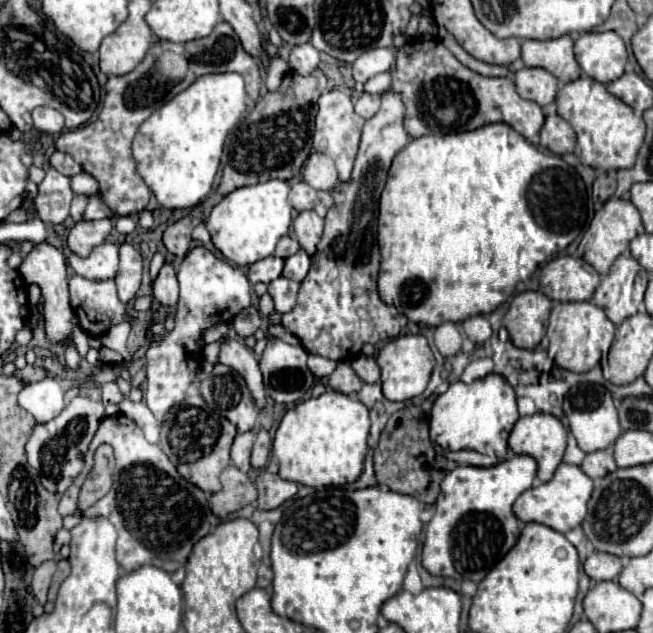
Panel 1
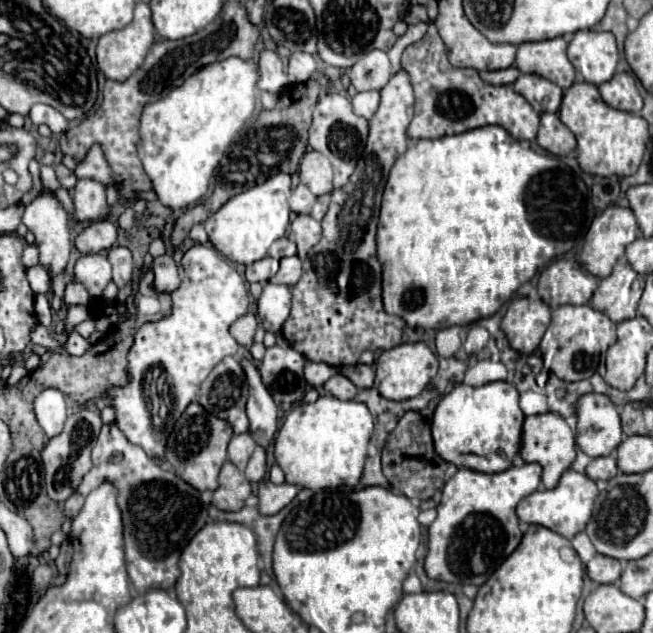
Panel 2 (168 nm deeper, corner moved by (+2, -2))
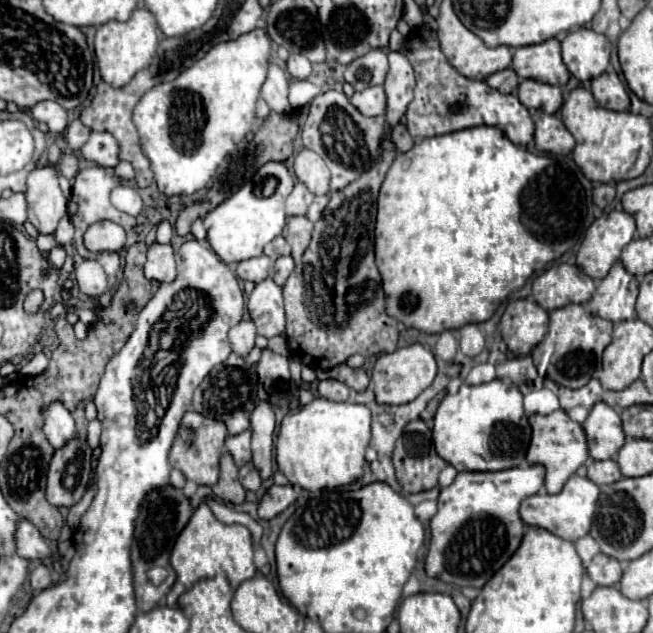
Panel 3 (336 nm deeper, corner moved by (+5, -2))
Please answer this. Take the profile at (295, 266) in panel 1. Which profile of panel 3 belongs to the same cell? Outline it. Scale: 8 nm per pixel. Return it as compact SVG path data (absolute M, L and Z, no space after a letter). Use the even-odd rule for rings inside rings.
M279 257L279 259L275 261L275 275L273 275L273 281L283 287L283 283L287 281L287 277L291 275L293 267L295 267L293 257Z

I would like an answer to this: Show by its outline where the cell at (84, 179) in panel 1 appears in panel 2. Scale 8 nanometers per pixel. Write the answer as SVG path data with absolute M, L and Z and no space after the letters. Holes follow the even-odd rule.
M94 143L88 149L86 157L80 163L76 163L74 173L76 173L78 179L86 177L86 179L98 179L98 181L102 181L106 185L114 185L114 175L112 175L112 169L106 163L106 157L102 153L100 143Z

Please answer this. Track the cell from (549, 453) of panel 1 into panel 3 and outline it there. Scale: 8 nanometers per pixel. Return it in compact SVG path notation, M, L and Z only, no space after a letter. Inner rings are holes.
M553 411L551 415L531 415L529 425L533 429L531 433L531 443L527 449L527 461L543 465L547 469L545 475L545 489L549 493L559 493L563 483L585 463L589 457L587 453L587 443L585 443L585 433L579 423L571 421L565 411Z

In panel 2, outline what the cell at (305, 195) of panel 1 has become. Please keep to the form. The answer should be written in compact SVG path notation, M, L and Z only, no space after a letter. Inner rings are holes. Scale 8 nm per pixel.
M300 183L300 185L292 191L290 209L292 209L294 213L310 213L314 201L316 201L316 197L310 193L310 189Z

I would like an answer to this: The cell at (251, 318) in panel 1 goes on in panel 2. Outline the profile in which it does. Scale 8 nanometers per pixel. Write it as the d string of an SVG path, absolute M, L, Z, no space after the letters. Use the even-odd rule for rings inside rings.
M244 315L242 319L234 321L232 327L230 327L230 333L232 337L244 347L244 349L250 349L252 343L254 343L254 333L256 333L256 317L254 315Z

